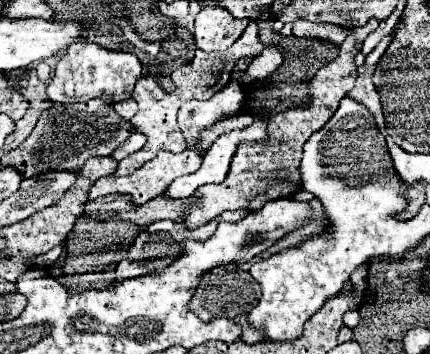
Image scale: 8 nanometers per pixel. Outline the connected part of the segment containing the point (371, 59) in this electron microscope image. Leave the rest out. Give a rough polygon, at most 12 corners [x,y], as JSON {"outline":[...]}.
{"outline":[[387,38],[365,56],[365,66],[375,66],[391,40]]}

